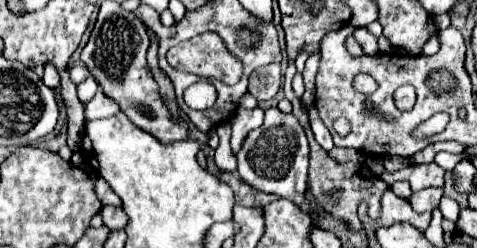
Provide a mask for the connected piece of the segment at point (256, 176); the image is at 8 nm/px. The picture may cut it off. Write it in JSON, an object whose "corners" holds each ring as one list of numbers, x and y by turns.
{"corners":[[268,107,264,113,262,127,254,129,246,137,240,153,236,155,238,173,242,181,254,187,256,191,290,199,304,213,314,215,314,219,322,219,318,211,312,211,310,203,304,197,304,187,308,177,308,153,310,153,308,139,300,121,292,113,282,113,278,107]]}

